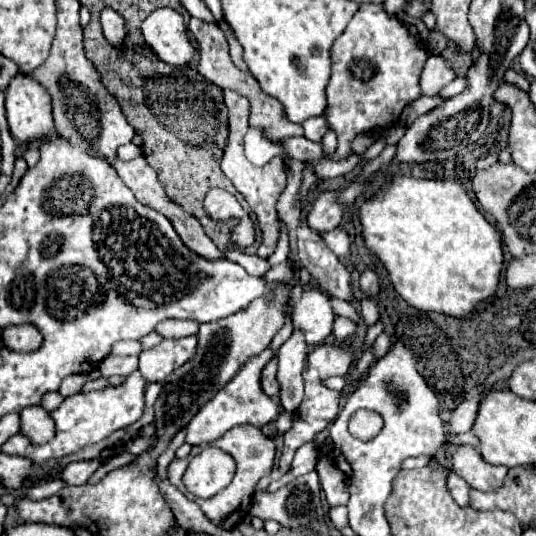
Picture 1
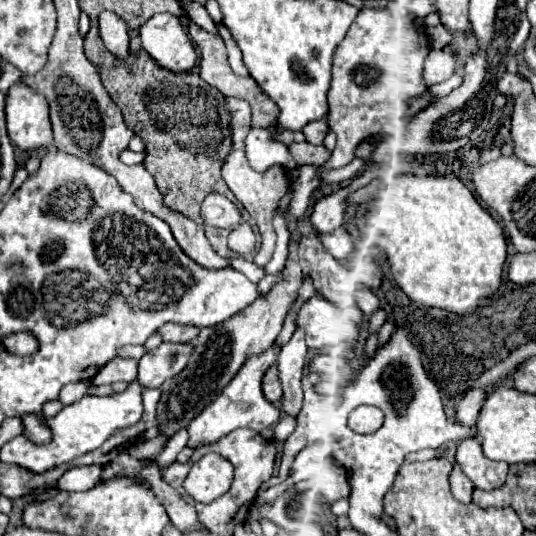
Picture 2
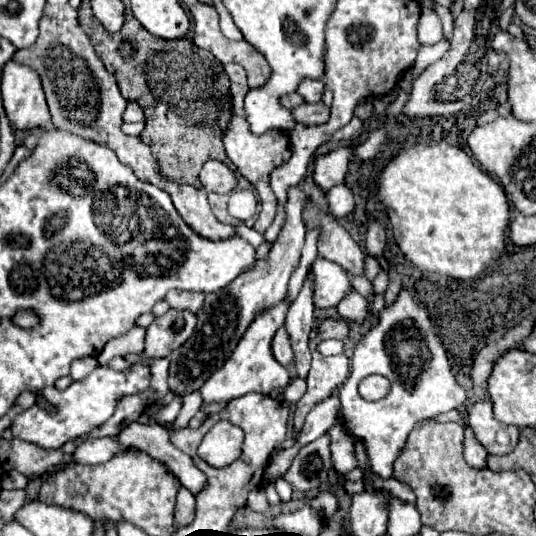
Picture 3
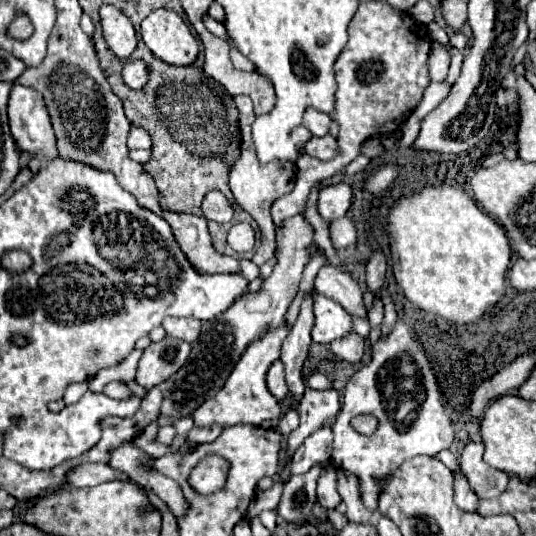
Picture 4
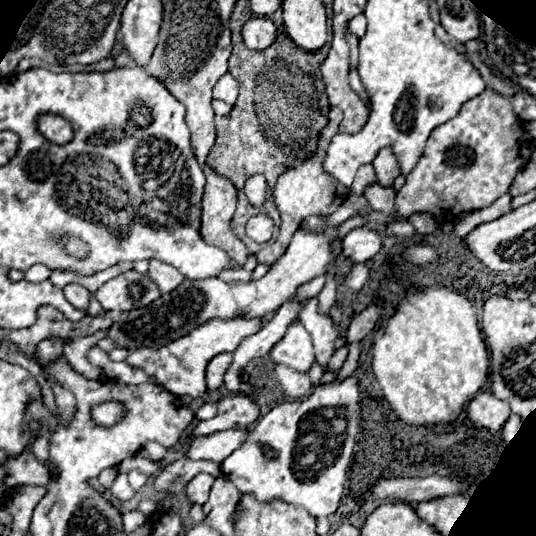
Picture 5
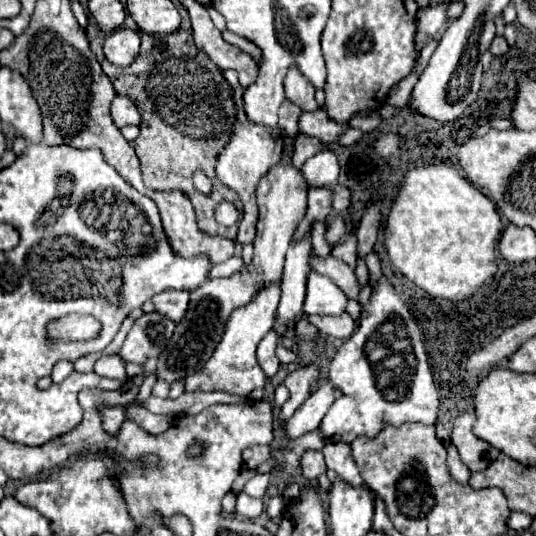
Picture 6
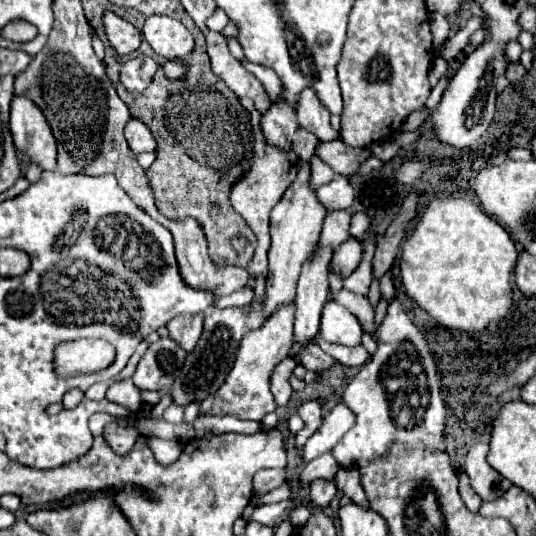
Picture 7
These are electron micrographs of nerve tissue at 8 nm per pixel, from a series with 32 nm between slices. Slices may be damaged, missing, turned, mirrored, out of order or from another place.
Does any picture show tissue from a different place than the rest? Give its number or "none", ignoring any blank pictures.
none

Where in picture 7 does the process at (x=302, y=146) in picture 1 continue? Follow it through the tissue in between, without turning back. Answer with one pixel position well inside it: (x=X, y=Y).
(x=345, y=160)

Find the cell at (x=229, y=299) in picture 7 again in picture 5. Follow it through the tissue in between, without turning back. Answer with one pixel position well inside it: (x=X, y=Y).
(x=240, y=275)

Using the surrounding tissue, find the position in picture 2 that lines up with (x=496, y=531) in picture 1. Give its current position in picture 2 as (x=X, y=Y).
(x=497, y=526)

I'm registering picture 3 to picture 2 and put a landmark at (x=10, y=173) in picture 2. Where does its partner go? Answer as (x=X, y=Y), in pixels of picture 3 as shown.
(x=8, y=149)

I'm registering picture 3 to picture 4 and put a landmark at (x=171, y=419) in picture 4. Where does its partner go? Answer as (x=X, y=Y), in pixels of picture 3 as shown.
(x=180, y=392)

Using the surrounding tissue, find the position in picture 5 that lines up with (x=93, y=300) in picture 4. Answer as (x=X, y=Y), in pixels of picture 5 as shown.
(x=102, y=203)

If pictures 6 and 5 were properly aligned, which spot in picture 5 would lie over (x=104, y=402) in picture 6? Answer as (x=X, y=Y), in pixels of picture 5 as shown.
(x=55, y=324)

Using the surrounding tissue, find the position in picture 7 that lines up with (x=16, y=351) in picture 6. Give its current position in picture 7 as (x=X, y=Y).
(x=28, y=376)

